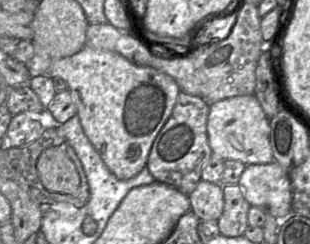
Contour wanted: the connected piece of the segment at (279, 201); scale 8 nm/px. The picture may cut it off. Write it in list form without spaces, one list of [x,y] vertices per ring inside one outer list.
[[[276,162],[250,164],[238,181],[243,195],[251,206],[262,208],[267,214],[283,220],[292,213],[292,186],[289,174]]]

